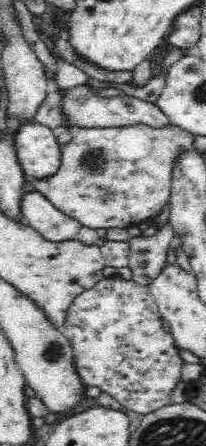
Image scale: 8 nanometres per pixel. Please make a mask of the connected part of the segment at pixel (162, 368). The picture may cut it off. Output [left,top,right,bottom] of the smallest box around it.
[62,274,184,415]

